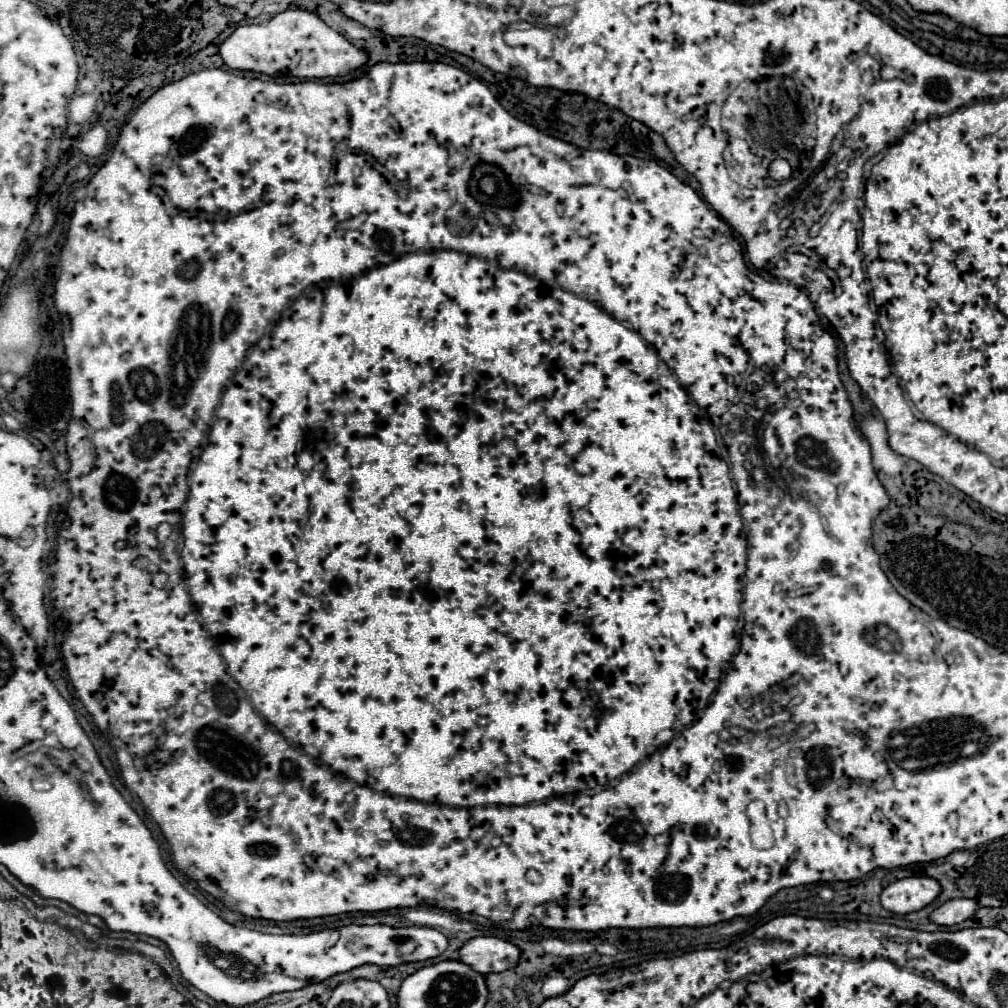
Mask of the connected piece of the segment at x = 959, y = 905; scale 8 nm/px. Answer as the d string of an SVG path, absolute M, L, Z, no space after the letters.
M956 898L956 900L948 900L942 906L938 906L928 918L930 918L930 922L934 922L938 926L954 926L954 924L968 920L976 912L976 908L978 908L978 904L974 904L974 900Z

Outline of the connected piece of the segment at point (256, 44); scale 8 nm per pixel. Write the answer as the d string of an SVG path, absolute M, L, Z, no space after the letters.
M286 10L264 24L236 28L220 46L220 56L228 68L296 78L346 76L368 60L362 50L354 48L344 36L328 28L316 14L306 10Z

